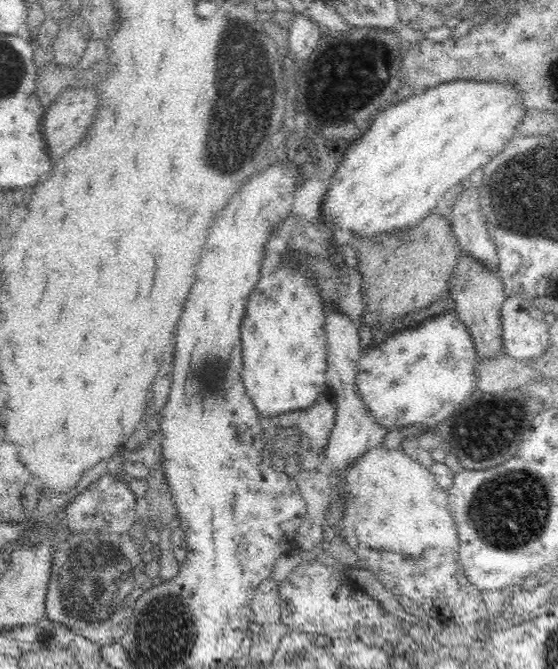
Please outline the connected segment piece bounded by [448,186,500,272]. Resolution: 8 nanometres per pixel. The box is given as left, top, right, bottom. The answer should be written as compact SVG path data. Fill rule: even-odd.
M464 186L448 219L461 251L481 262L484 267L488 267L490 272L499 271L500 257L497 246L493 244L490 233L485 227L478 188Z

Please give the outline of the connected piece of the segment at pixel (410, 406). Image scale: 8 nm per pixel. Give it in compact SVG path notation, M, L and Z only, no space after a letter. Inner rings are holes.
M451 311L446 314L436 315L428 318L427 321L422 322L417 327L410 327L402 331L389 330L384 334L384 342L379 345L374 345L371 342L366 349L362 350L360 360L358 360L358 393L359 396L364 400L364 404L368 407L370 415L374 417L374 421L388 427L388 429L396 430L397 434L406 430L402 424L424 424L424 426L434 426L442 420L446 420L462 400L466 400L474 390L481 390L482 384L479 381L481 363L478 358L477 350L475 349L472 335L468 332L466 325L458 318L455 311Z

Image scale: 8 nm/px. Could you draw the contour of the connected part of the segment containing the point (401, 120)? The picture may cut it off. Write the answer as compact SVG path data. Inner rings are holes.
M454 80L428 88L420 96L412 96L411 92L408 96L378 113L366 134L346 150L338 170L329 176L330 188L321 198L319 216L315 221L322 228L372 238L416 226L431 214L448 188L468 178L496 156L514 136L516 124L522 122L522 114L528 114L520 104L518 92L512 86L502 84Z

